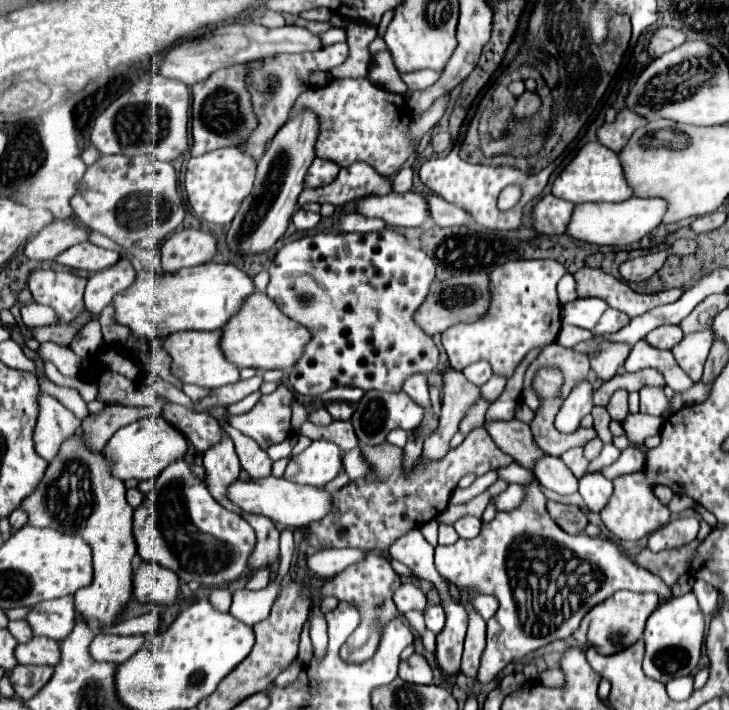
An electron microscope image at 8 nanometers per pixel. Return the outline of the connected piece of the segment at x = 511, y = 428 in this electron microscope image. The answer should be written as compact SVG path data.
M492 420L484 424L488 428L488 434L492 440L502 448L502 452L510 454L518 464L524 468L532 468L532 462L536 458L542 458L542 450L534 446L532 432L528 424L518 420Z

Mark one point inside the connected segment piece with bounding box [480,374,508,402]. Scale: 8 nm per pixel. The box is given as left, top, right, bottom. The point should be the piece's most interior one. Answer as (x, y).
(491, 390)

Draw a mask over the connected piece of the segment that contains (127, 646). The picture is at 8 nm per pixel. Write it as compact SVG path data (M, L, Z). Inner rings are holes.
M98 634L90 644L90 656L98 662L122 664L136 654L148 636L102 636Z

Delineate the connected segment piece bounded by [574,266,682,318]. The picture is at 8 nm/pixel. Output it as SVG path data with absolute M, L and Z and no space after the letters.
M584 266L574 274L574 278L578 284L580 298L588 298L588 296L602 298L602 300L606 300L606 304L610 308L616 308L616 310L628 314L630 318L642 316L656 306L676 302L682 296L680 288L652 294L635 292L632 288L628 288L628 284L624 280L614 278L612 274L604 272L602 268Z

